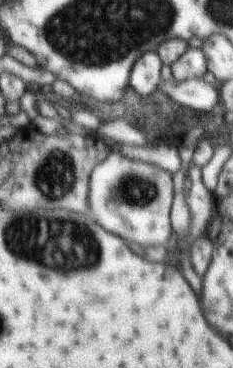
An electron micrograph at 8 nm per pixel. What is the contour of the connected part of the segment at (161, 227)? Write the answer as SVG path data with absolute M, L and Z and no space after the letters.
M111 152L91 173L93 187L89 189L89 205L107 231L138 243L140 246L167 246L171 237L171 203L173 203L172 173L156 164L123 157Z

